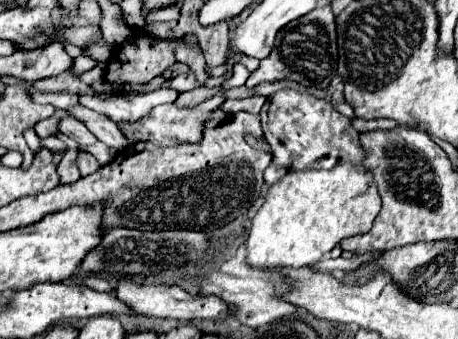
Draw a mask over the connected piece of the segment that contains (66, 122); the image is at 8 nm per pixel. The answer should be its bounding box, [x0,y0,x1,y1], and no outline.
[59,116,99,146]

